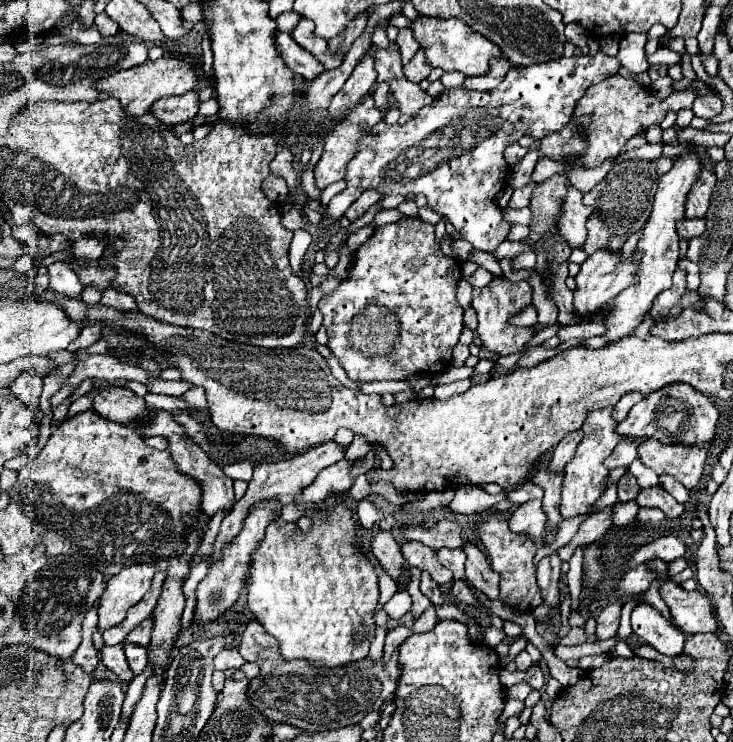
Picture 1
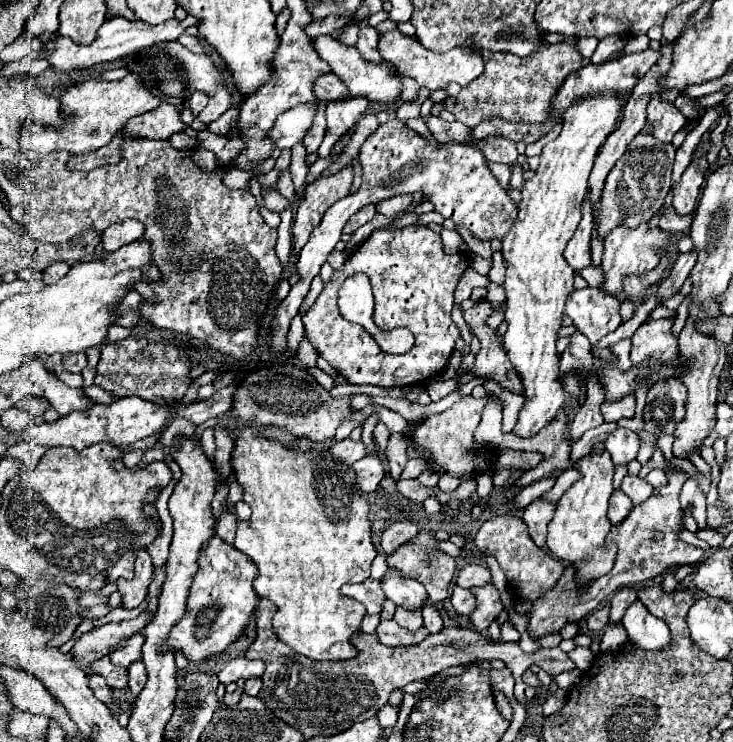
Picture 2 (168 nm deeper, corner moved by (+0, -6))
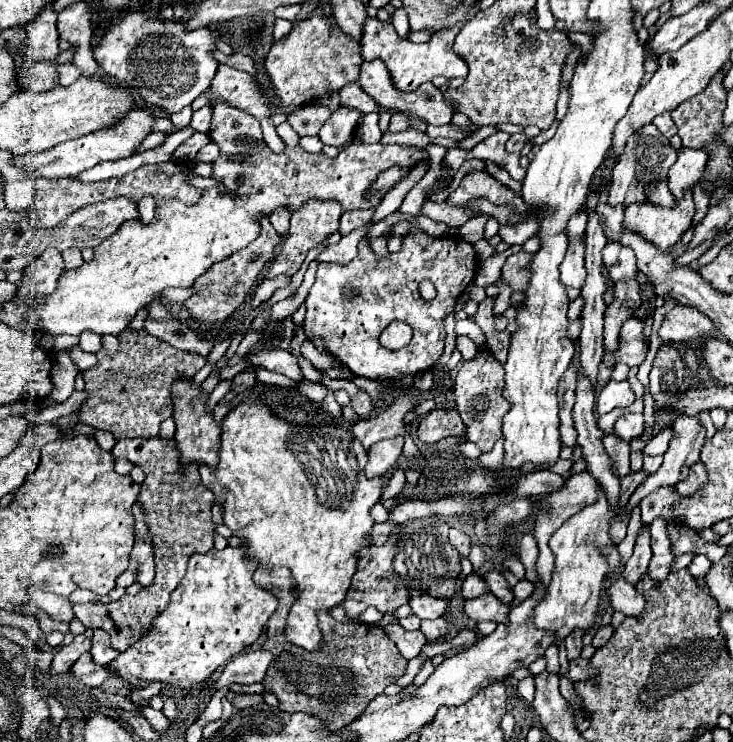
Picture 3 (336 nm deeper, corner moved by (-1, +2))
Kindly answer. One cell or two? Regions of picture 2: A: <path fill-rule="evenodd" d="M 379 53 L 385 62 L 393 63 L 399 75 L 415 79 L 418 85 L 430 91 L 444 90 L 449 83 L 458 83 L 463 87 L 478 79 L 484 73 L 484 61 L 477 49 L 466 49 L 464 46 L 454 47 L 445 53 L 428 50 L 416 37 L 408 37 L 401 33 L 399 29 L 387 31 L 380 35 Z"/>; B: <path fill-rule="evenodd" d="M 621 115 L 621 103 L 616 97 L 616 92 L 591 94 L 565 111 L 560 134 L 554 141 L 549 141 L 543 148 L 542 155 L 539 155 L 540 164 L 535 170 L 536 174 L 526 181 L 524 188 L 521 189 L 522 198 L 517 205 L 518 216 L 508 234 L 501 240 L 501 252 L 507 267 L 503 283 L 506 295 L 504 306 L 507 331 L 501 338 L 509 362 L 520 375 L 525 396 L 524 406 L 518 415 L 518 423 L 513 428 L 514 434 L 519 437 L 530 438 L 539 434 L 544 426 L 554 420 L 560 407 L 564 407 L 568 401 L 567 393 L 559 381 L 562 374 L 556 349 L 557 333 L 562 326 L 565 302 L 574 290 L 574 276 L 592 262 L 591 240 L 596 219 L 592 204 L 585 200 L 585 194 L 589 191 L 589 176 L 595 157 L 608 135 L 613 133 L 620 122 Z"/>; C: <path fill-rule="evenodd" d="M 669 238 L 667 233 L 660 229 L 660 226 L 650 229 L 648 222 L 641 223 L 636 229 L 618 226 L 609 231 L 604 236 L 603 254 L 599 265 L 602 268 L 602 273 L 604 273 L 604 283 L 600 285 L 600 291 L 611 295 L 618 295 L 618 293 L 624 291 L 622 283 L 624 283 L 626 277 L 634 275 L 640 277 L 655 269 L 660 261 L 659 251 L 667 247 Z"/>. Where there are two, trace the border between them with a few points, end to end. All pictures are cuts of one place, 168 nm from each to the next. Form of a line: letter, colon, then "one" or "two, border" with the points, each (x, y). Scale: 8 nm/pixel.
A: one
B: two, border (585, 200), (580, 206), (581, 219), (563, 250), (565, 260), (577, 272)
C: one

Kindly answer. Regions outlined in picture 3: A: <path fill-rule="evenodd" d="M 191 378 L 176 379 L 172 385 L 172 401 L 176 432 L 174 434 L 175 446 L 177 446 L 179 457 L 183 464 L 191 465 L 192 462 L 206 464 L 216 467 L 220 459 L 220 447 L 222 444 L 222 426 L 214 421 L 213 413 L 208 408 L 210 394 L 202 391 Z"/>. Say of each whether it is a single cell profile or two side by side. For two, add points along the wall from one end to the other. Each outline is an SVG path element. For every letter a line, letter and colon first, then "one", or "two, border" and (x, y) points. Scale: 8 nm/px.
A: one

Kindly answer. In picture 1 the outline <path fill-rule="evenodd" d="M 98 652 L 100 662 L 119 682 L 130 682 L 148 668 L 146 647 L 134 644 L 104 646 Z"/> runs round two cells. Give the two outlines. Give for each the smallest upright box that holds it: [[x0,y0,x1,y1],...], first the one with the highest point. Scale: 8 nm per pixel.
[[98,644,135,682],[123,644,148,676]]

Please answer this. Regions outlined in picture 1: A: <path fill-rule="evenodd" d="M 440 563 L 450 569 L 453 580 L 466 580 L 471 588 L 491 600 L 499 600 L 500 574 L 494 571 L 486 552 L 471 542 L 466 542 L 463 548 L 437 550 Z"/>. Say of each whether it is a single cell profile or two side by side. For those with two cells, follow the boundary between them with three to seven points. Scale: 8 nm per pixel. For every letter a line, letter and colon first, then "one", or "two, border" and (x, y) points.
A: two, border (463, 547), (466, 553), (464, 578)

